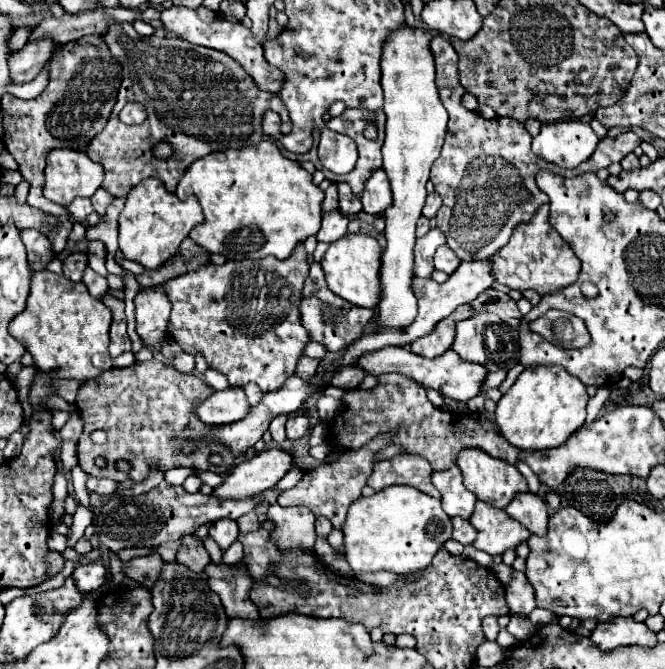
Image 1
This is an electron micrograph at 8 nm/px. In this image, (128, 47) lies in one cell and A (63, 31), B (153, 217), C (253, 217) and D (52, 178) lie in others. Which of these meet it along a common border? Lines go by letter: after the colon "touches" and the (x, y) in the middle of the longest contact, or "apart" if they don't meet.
A: touches (122, 22)
B: touches (146, 178)
C: touches (218, 151)
D: touches (96, 162)

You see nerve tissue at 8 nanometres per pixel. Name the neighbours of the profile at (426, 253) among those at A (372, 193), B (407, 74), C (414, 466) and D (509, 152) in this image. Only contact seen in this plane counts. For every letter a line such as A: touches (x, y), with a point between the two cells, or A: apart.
A: apart
B: touches (413, 257)
C: apart
D: touches (443, 233)

